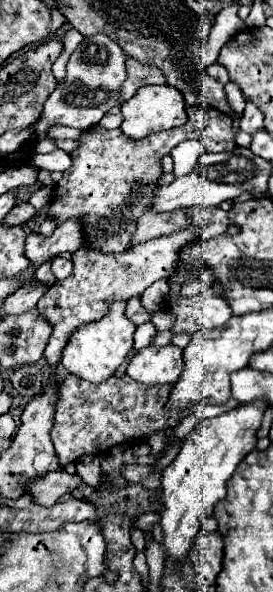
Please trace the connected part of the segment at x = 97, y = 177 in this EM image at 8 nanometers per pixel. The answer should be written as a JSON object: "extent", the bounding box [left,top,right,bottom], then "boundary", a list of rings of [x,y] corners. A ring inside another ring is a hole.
{"extent":[47,107,235,253],"boundary":[[[189,107],[189,121],[183,127],[171,131],[159,131],[159,135],[149,135],[139,143],[131,143],[121,129],[101,129],[99,125],[87,129],[79,143],[81,147],[71,153],[73,165],[63,173],[63,179],[55,185],[55,197],[47,207],[47,215],[55,219],[57,225],[79,219],[85,235],[85,247],[101,253],[123,253],[129,247],[147,243],[157,237],[171,235],[191,225],[191,215],[187,209],[175,209],[169,213],[157,213],[151,209],[157,183],[163,175],[161,159],[181,141],[199,139],[206,152],[219,153],[233,151],[235,139],[229,115],[215,111],[211,107]]]}

